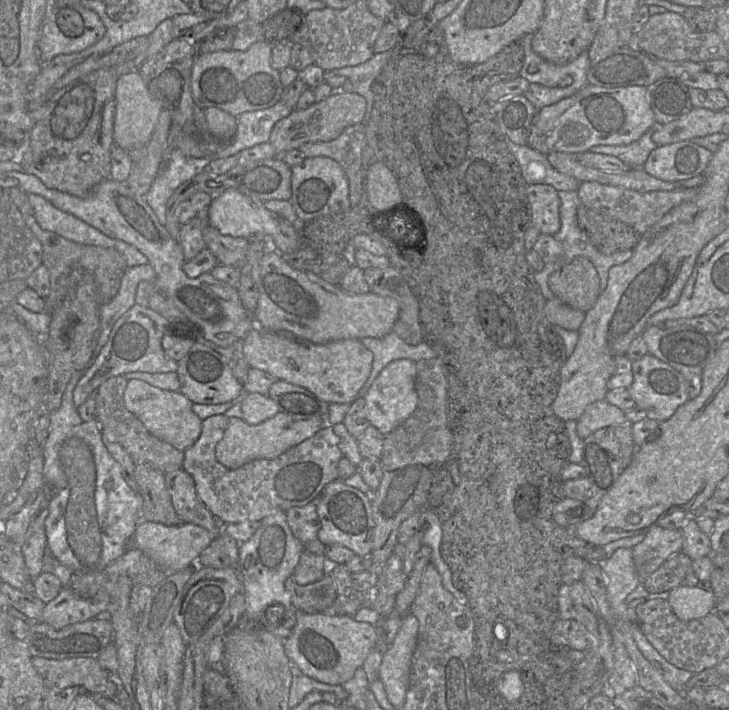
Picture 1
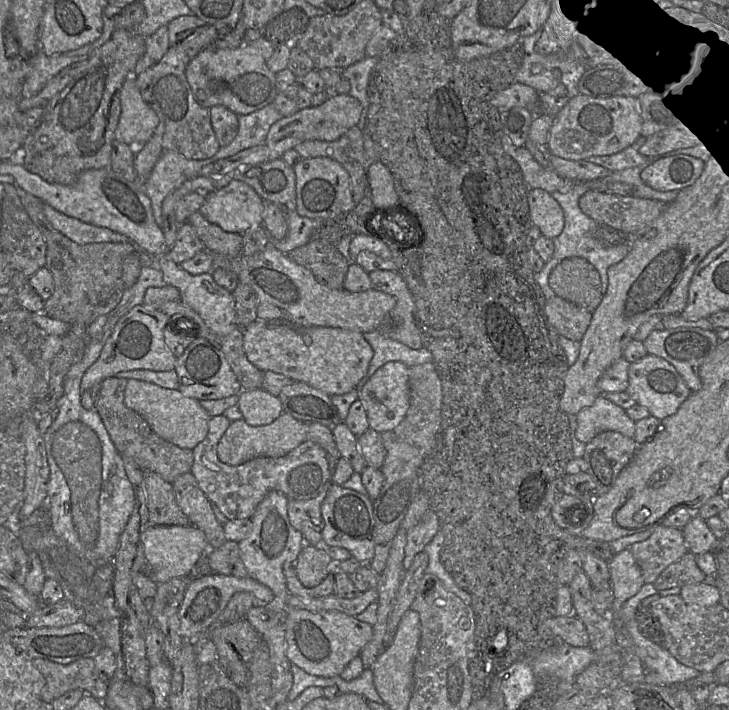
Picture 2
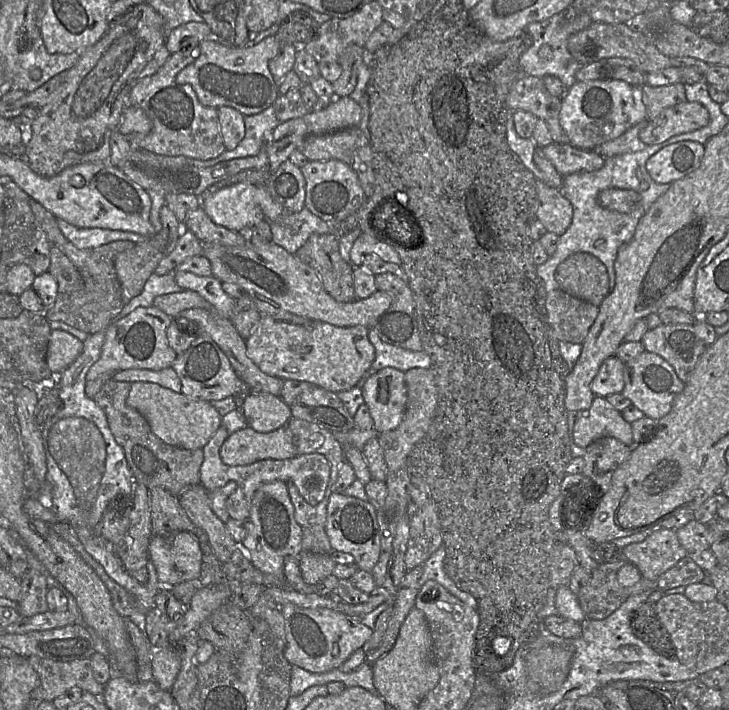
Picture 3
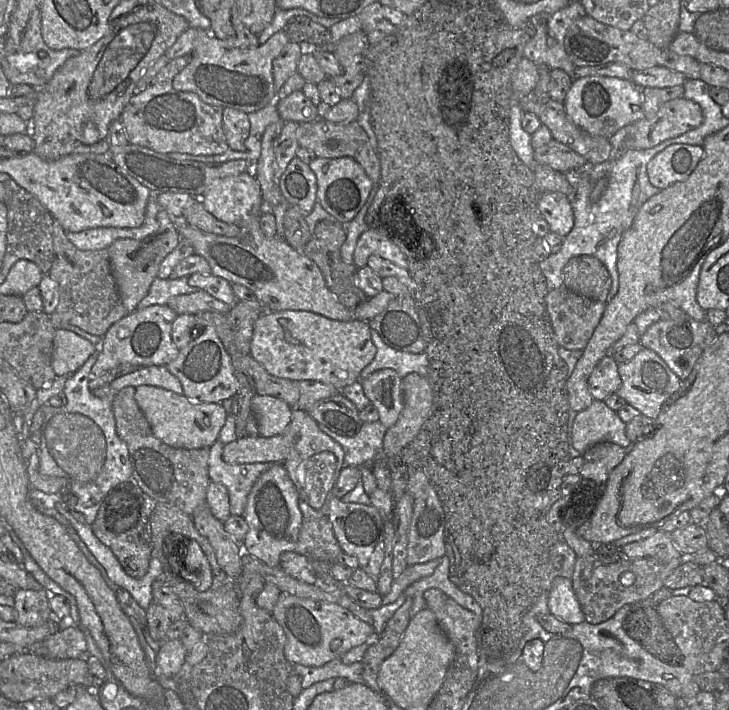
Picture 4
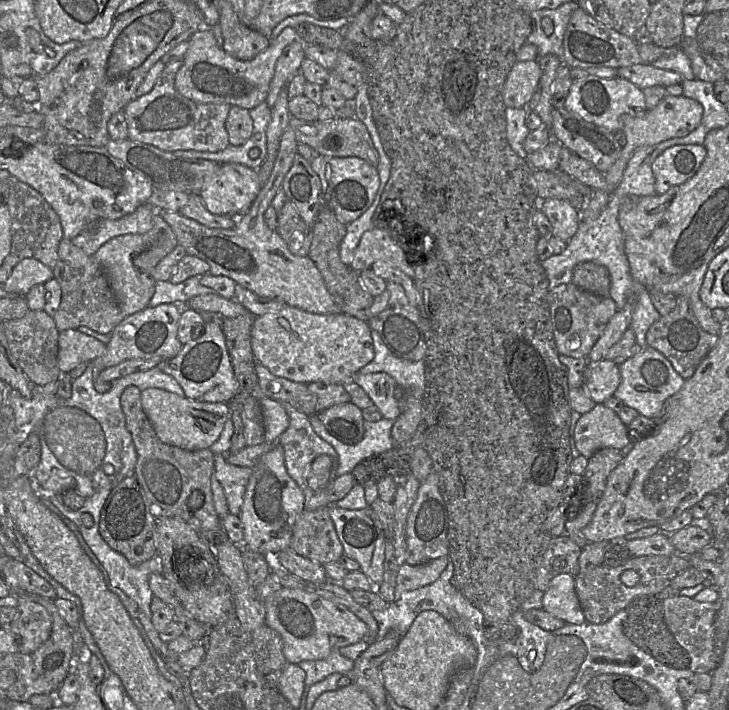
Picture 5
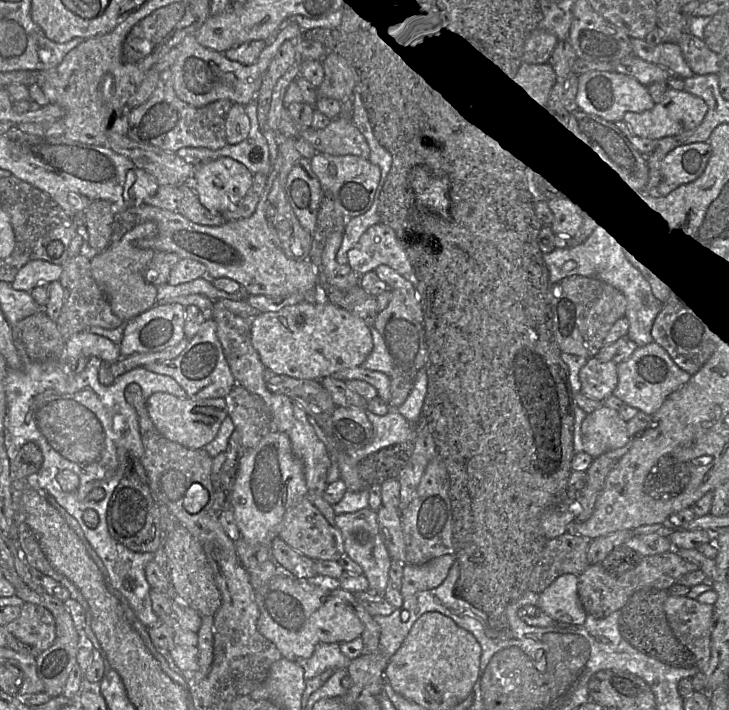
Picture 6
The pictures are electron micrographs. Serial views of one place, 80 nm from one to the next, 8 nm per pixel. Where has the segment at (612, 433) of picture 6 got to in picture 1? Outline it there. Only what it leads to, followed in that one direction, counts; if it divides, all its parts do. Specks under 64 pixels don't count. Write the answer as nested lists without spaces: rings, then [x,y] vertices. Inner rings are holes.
[[[603,399],[586,407],[576,421],[576,432],[584,440],[599,429],[628,423],[630,422],[626,419],[624,411]]]

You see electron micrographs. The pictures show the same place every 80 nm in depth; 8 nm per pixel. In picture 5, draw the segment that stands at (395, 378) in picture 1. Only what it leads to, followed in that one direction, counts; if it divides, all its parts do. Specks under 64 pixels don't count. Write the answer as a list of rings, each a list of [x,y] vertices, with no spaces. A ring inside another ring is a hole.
[[[385,372],[357,373],[352,377],[352,381],[365,390],[373,404],[380,410],[383,418],[397,419],[401,413],[401,403],[395,396],[397,383],[393,377]]]

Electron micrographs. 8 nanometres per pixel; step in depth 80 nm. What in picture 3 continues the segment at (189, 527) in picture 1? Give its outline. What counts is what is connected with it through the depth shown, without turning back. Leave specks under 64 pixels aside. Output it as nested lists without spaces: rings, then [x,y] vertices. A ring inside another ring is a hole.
[[[189,532],[153,536],[148,553],[162,586],[173,587],[200,576],[202,551],[198,539]]]

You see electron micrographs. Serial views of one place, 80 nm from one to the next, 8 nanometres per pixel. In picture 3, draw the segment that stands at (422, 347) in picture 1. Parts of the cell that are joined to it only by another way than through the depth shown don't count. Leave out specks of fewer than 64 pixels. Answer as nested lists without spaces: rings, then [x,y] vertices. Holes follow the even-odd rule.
[[[369,328],[368,338],[375,348],[375,359],[357,383],[360,389],[373,374],[385,367],[394,367],[404,373],[412,368],[431,367],[431,359],[424,350],[411,351],[383,342],[373,328]]]

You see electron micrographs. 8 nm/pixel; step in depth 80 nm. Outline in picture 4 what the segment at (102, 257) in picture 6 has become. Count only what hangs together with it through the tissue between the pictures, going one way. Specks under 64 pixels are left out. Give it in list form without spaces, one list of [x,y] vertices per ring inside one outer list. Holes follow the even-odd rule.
[[[160,209],[157,221],[158,229],[144,239],[117,239],[107,248],[112,274],[127,313],[138,309],[139,302],[148,294],[152,282],[158,277],[162,261],[179,244],[181,238],[176,221],[167,211]]]

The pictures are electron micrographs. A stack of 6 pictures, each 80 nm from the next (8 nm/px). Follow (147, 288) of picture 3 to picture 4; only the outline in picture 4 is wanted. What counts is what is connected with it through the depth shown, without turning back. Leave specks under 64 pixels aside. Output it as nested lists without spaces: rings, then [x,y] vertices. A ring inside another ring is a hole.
[[[156,277],[148,294],[139,302],[138,309],[152,305],[167,305],[169,299],[174,296],[190,294],[200,290],[188,284],[188,277],[177,279]]]

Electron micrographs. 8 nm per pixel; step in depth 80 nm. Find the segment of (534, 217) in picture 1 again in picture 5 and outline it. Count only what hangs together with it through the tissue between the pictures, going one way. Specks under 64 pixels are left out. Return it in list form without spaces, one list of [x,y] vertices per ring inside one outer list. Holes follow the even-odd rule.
[[[550,198],[540,201],[539,210],[550,221],[552,235],[564,241],[569,241],[577,232],[581,212],[567,200]]]

